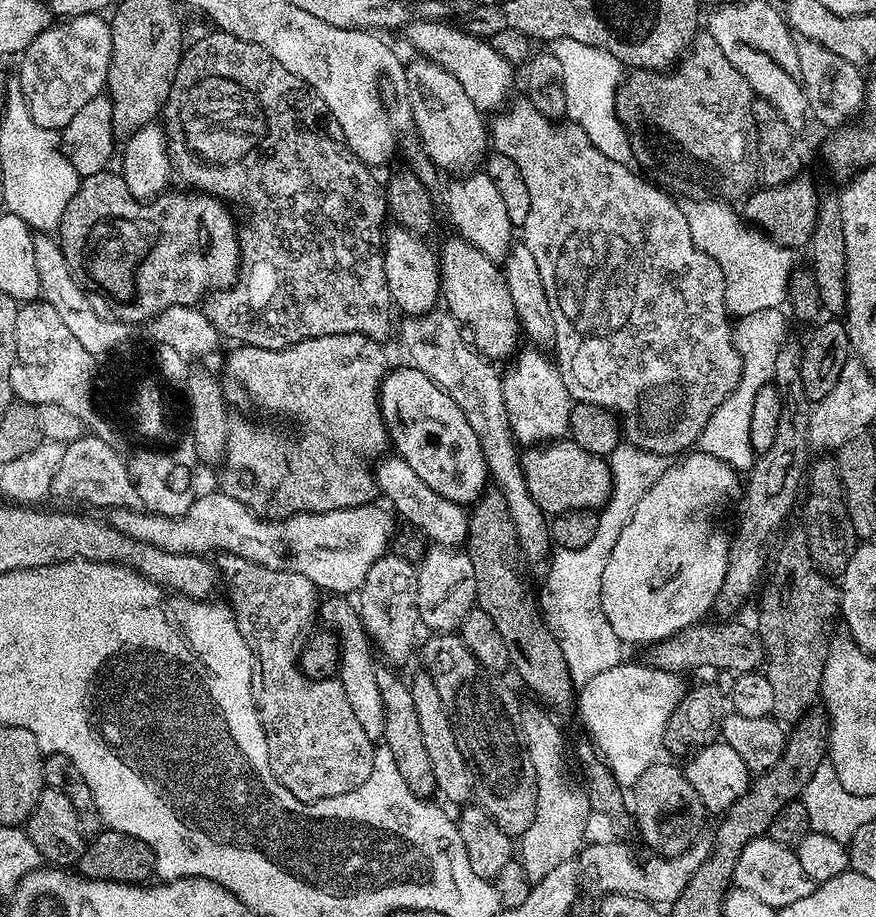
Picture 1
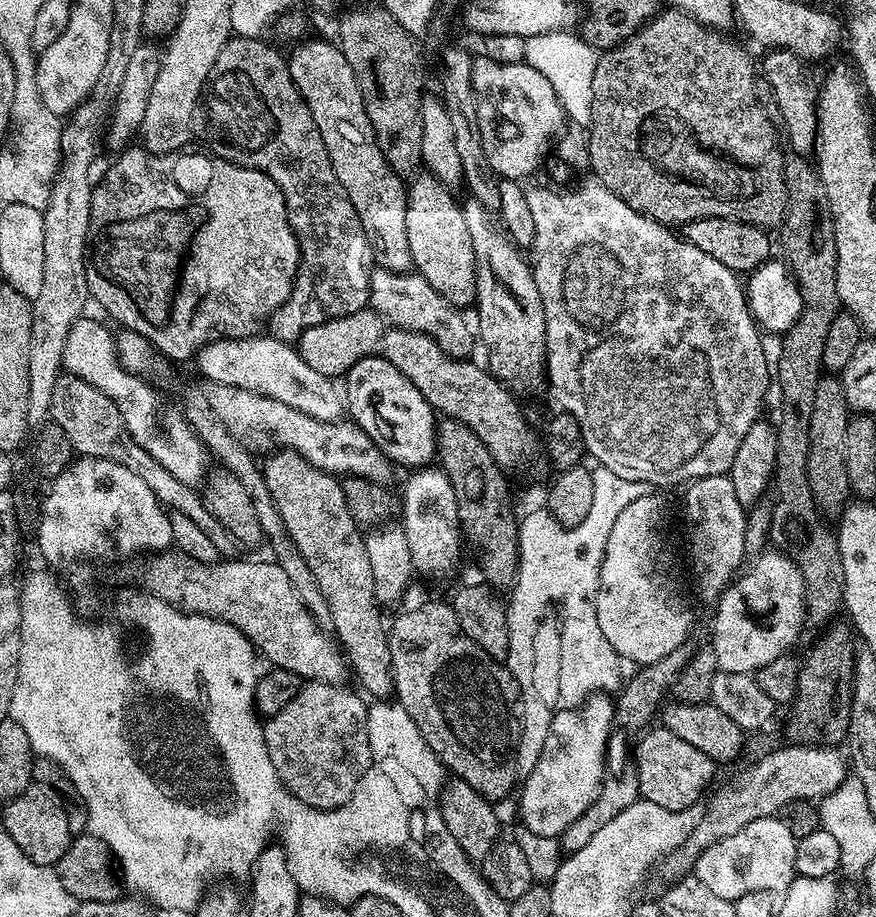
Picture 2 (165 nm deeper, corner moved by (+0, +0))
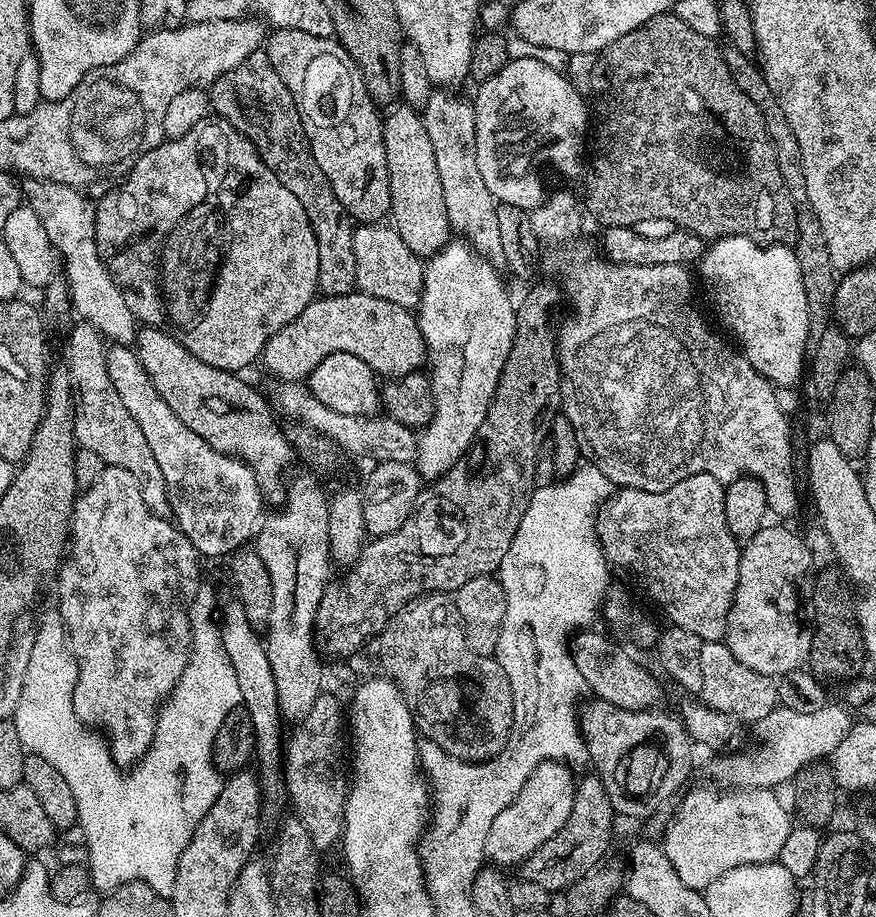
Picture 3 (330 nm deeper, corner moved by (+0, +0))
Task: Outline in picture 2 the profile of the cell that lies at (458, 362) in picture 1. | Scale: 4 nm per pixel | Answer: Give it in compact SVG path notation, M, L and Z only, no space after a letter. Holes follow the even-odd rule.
M373 267L370 290L372 293L368 296L368 303L371 311L377 312L389 324L434 338L434 342L438 342L438 346L442 346L442 350L451 356L468 358L473 355L473 325L471 328L460 313L463 311L457 305L446 302L446 298L442 298L442 294L438 294L438 290L434 290L434 286L430 286L430 282L426 282L419 272L395 272L389 268Z

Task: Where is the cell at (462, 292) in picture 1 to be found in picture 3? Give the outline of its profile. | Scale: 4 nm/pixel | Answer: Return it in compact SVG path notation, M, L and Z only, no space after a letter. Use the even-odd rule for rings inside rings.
M392 106L387 109L382 120L384 129L384 145L386 146L386 170L390 178L390 213L391 223L397 234L410 246L410 250L421 258L430 258L448 245L453 235L452 223L446 214L446 198L442 198L442 181L438 179L438 165L434 158L434 146L430 142L430 134L426 134L423 115L417 109L407 106Z

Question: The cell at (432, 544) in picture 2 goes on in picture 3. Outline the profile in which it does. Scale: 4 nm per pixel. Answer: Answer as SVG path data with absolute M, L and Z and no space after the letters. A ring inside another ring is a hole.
M460 238L449 239L448 245L435 252L424 265L424 289L418 305L420 333L428 347L427 363L432 364L430 379L434 394L434 418L418 436L414 467L425 481L437 480L464 458L478 434L490 402L498 390L502 370L510 358L516 329L516 304L508 293L504 280L499 276L497 265L480 256Z

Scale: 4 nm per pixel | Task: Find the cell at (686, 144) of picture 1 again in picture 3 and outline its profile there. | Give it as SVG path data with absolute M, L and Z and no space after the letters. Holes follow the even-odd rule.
M665 14L663 16L655 16L650 18L650 22L646 22L642 26L638 26L634 30L630 30L630 34L622 34L622 38L618 38L618 42L614 42L610 47L605 48L603 52L595 57L596 65L592 68L592 96L590 100L590 112L594 117L594 136L596 132L596 153L592 156L592 169L588 172L588 204L586 200L586 212L589 217L592 216L600 223L600 226L610 228L630 228L633 226L644 226L647 220L669 220L669 225L675 226L677 229L693 232L705 238L719 238L722 236L745 236L750 238L756 244L787 244L795 245L796 235L798 234L798 222L796 221L796 207L790 198L790 194L786 190L786 186L782 182L782 174L776 165L776 146L772 143L768 127L764 121L762 110L758 110L758 106L754 106L754 102L750 102L750 98L746 98L746 94L742 94L742 90L738 90L738 86L734 82L734 78L730 74L727 62L724 61L724 52L719 48L716 40L706 38L706 34L697 34L694 30L690 30L690 26L686 26L686 22L679 20L674 14Z

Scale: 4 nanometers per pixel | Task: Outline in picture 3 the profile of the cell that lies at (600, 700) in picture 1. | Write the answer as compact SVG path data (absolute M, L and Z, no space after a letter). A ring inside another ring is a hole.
M545 760L543 764L536 767L534 774L526 782L526 786L522 786L518 798L514 798L514 802L510 802L510 806L506 806L506 810L502 810L502 814L498 814L498 818L494 818L494 823L490 826L490 834L486 834L484 854L489 861L493 860L496 863L493 865L519 865L527 856L534 854L534 850L538 850L538 846L542 846L542 842L554 838L554 834L558 834L558 830L562 830L562 822L566 822L566 818L570 818L570 806L574 806L574 794L578 783L577 777L572 777L572 772L573 769L569 765L558 760Z

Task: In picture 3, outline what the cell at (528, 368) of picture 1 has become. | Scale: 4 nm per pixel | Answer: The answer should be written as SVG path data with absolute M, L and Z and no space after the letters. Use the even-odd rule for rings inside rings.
M436 90L424 103L422 115L426 134L434 146L438 179L442 181L442 198L446 198L446 214L453 233L459 234L480 256L497 266L503 265L502 237L498 227L498 201L490 194L478 170L476 149L476 109L471 99L463 100L452 90Z

